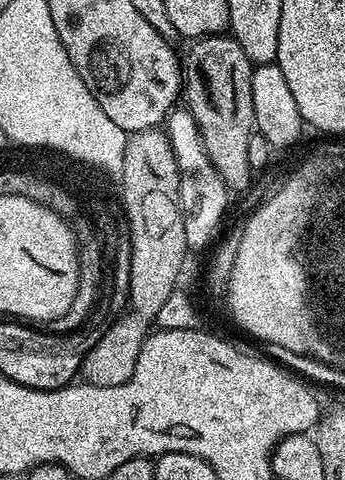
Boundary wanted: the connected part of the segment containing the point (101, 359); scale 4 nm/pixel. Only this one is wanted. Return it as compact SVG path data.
M147 129L132 133L128 137L119 179L121 179L123 192L121 201L130 226L128 310L115 318L117 320L110 326L109 330L102 331L99 340L93 346L93 350L89 350L89 354L83 360L82 379L93 386L117 386L131 380L137 366L137 357L141 346L154 327L161 308L165 306L165 302L175 289L182 261L189 256L189 249L185 242L184 216L180 208L180 174L177 171L176 156L173 154L172 144L168 142L166 133L162 129Z

